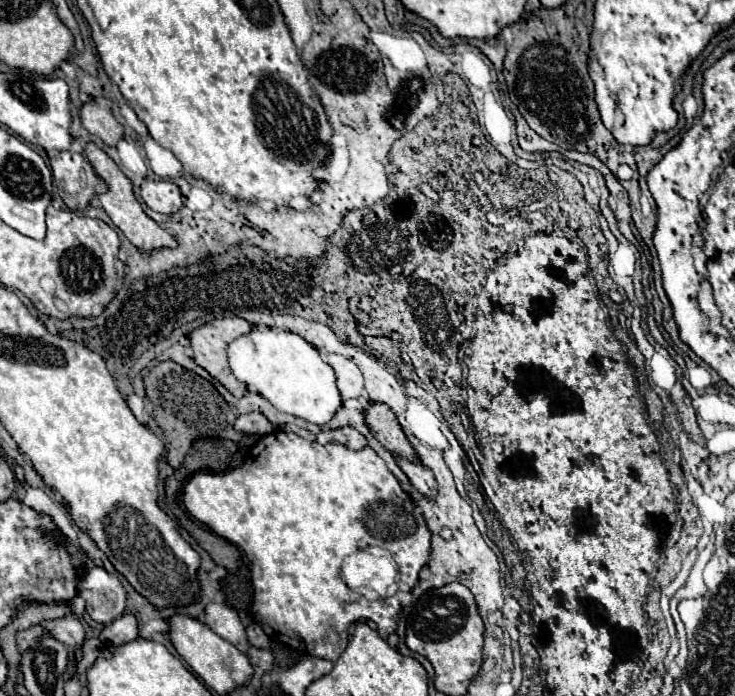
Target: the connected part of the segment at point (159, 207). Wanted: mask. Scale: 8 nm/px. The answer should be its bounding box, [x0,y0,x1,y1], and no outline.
[142,180,182,214]

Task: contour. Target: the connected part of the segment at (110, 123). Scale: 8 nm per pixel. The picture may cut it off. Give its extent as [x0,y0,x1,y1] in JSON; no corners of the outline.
[80,98,124,146]

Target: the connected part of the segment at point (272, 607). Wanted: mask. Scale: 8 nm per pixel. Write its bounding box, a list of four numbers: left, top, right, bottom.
[182,430,430,662]

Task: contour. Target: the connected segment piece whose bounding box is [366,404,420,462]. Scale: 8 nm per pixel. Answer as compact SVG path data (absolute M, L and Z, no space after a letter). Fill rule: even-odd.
M372 404L370 410L366 410L366 424L374 438L388 450L394 452L400 458L406 458L410 462L420 462L416 450L408 442L406 434L402 432L400 422L396 420L394 412L386 404Z

